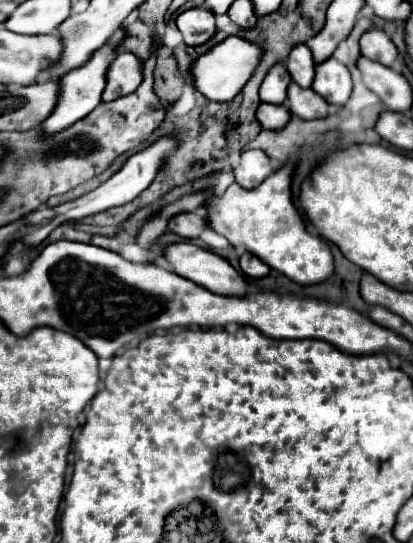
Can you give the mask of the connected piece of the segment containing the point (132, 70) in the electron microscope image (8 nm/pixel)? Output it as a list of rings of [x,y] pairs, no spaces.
[[[117,53],[117,57],[109,65],[105,95],[101,103],[109,103],[123,95],[133,93],[141,83],[141,63],[133,53]]]

